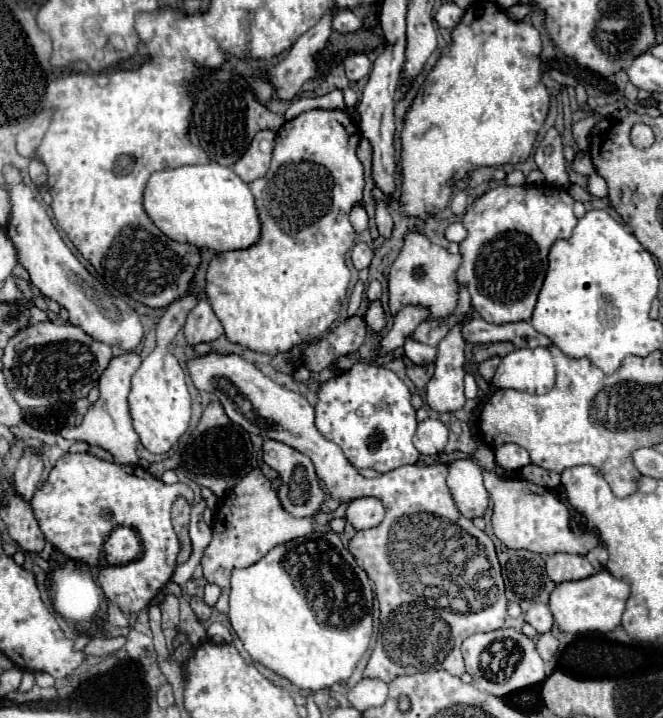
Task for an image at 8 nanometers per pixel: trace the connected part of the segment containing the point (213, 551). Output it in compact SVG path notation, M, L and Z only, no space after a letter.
M252 469L248 475L244 475L238 481L238 485L226 497L222 497L222 501L216 509L216 523L214 523L212 531L214 531L212 533L214 537L208 543L208 547L204 549L200 565L204 569L204 579L222 589L222 595L214 607L220 613L228 613L232 571L254 565L276 545L310 535L312 521L296 519L296 517L284 513L284 509L276 497L276 491L270 487L270 481L262 475L260 469Z

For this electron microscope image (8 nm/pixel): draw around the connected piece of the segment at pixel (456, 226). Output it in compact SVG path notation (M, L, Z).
M452 223L452 225L446 229L444 237L446 237L448 241L452 241L452 243L460 243L460 241L466 237L466 229L464 229L464 225L460 225L460 223Z

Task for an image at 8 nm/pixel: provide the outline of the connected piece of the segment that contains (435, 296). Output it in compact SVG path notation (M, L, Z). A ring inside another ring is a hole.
M416 227L408 229L404 237L404 247L390 269L390 309L396 313L400 307L408 303L426 305L432 313L430 319L442 319L450 315L458 301L458 283L456 283L456 269L460 265L460 255L450 255L444 247L432 245L430 239L418 231Z

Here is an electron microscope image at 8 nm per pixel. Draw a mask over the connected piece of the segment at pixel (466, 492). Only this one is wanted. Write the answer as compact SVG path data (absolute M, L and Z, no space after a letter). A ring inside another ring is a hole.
M458 459L450 463L448 487L458 511L464 517L476 519L486 513L490 501L488 491L482 481L482 469L472 459Z

